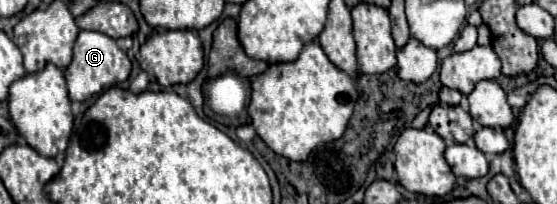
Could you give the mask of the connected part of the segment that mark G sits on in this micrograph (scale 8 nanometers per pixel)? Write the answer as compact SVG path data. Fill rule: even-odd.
M80 30L76 44L74 44L74 58L68 64L68 68L64 70L70 100L84 102L84 100L92 98L94 94L100 94L106 88L110 88L118 82L124 82L128 78L128 74L130 74L130 60L126 56L126 52L122 52L118 48L114 38L110 38L102 32L94 32L94 30Z

